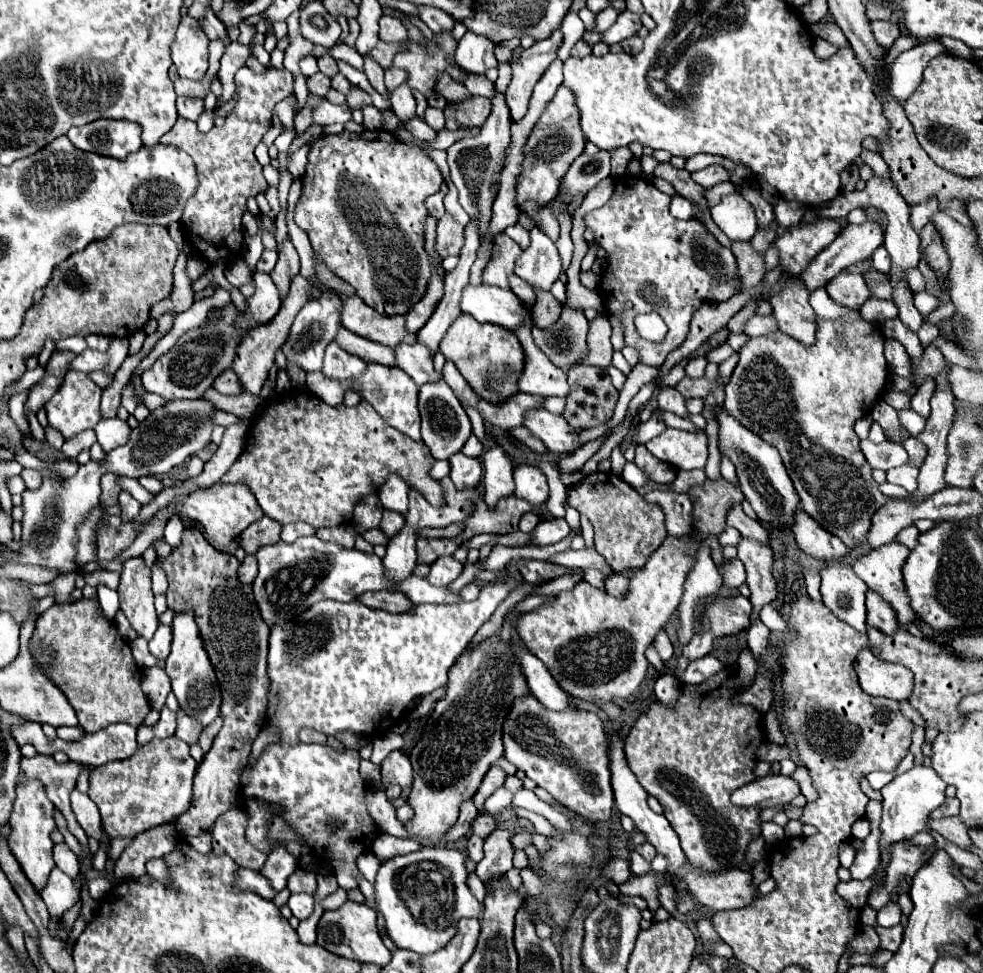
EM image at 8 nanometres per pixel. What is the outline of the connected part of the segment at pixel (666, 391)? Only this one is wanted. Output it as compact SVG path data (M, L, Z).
M661 388L659 396L657 396L659 408L673 412L677 416L685 416L687 408L685 408L685 398L675 390L675 388Z

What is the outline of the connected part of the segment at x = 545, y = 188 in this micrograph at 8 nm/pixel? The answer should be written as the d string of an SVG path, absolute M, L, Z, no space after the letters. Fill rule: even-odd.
M561 84L557 94L549 100L543 116L535 124L527 146L525 146L525 160L523 160L523 170L517 178L517 202L525 200L535 200L539 204L549 204L557 190L559 190L559 180L567 172L567 168L573 164L573 160L583 152L585 148L585 136L579 124L579 110L575 104L575 94Z

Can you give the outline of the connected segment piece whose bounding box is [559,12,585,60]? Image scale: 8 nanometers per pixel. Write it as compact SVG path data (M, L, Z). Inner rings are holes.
M571 12L571 14L567 14L567 18L563 20L563 24L561 24L559 30L561 30L561 34L563 34L563 44L561 44L561 48L559 48L559 58L561 58L561 60L567 60L567 58L571 56L571 46L573 46L573 42L577 42L577 40L583 36L585 26L583 26L581 18L577 16L577 12Z

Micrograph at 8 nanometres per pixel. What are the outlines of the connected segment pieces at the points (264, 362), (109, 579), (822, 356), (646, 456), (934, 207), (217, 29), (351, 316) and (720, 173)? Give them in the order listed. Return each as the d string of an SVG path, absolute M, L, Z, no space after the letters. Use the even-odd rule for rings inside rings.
M297 276L293 278L293 290L289 290L289 298L285 298L279 314L265 326L257 326L253 330L249 330L247 334L243 334L241 342L237 344L237 350L235 350L235 358L233 358L233 372L237 374L237 380L243 388L243 392L249 392L249 394L259 394L263 382L267 380L267 374L269 374L269 368L273 366L275 362L275 350L279 346L285 344L287 336L289 336L289 328L293 324L293 318L297 316L297 312L301 310L301 306L305 306L305 302L309 302L309 298L305 298L305 294L309 290L313 290L315 286L309 284L303 276Z
M93 572L93 574L87 574L85 580L87 580L87 584L91 584L91 586L105 584L105 586L109 586L111 590L117 590L119 574L117 574L117 572Z
M863 318L853 324L845 320L817 320L817 326L817 344L809 348L779 330L761 338L751 338L739 352L739 362L725 386L723 406L747 430L779 450L801 498L801 510L823 530L841 538L847 548L857 548L865 542L871 516L881 506L899 500L883 496L879 484L871 476L871 466L859 448L859 438L853 432L855 420L871 412L887 386L889 368L883 356L883 334L877 324Z
M639 444L635 450L635 464L647 474L651 482L657 482L657 484L671 484L677 476L677 468L651 458L651 454L645 450L643 444Z
M935 196L926 202L910 207L910 222L917 233L929 222L929 218L939 212L938 201Z
M209 8L209 10L205 10L205 16L201 18L201 26L203 26L203 30L205 30L205 34L207 34L207 38L209 40L217 40L217 38L223 38L225 40L225 46L229 44L229 40L225 38L227 34L225 34L225 26L221 24L221 20L213 14L213 10Z
M347 298L341 310L341 324L349 332L385 344L385 346L399 346L399 344L413 344L417 342L417 334L405 328L405 316L385 316L367 306L361 298Z
M707 166L707 168L699 170L699 172L693 172L691 178L697 184L701 184L703 188L711 188L711 186L715 186L719 182L727 182L729 180L729 172L723 166Z

